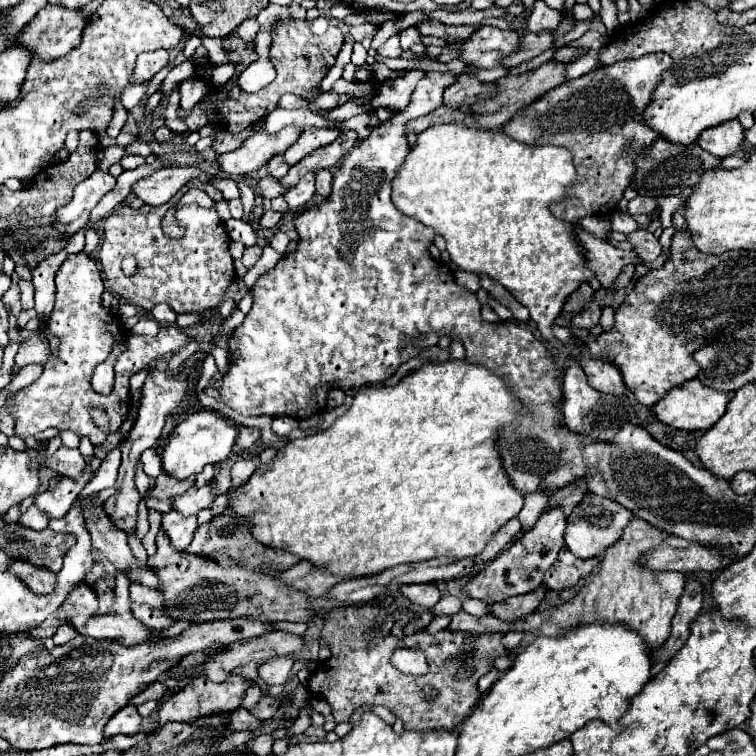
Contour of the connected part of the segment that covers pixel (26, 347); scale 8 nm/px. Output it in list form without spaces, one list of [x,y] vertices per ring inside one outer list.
[[[37,337],[37,341],[25,339],[19,347],[19,353],[15,357],[15,363],[19,367],[25,367],[29,363],[43,363],[49,355],[49,343],[43,341],[43,337]]]

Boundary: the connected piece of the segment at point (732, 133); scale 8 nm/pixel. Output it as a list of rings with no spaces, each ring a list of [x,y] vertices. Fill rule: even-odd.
[[[733,119],[727,123],[719,123],[715,127],[709,127],[707,131],[703,131],[703,135],[699,135],[697,143],[711,155],[727,157],[741,149],[743,139],[745,139],[743,127],[739,125],[739,121]]]

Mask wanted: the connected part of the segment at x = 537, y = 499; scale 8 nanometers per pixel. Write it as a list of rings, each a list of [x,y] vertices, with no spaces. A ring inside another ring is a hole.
[[[527,495],[525,497],[525,505],[521,509],[521,513],[517,515],[517,519],[521,521],[521,533],[515,535],[515,539],[519,539],[519,535],[523,535],[523,531],[527,531],[527,527],[531,527],[531,523],[535,523],[535,519],[539,519],[543,507],[547,505],[549,495]]]

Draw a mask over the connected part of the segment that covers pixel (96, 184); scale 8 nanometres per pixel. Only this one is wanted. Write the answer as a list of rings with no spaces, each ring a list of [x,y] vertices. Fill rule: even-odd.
[[[97,169],[87,181],[81,181],[75,187],[75,195],[69,205],[61,207],[55,215],[55,227],[61,235],[71,237],[75,235],[89,219],[91,209],[99,203],[99,199],[115,187],[115,177],[109,171]]]

